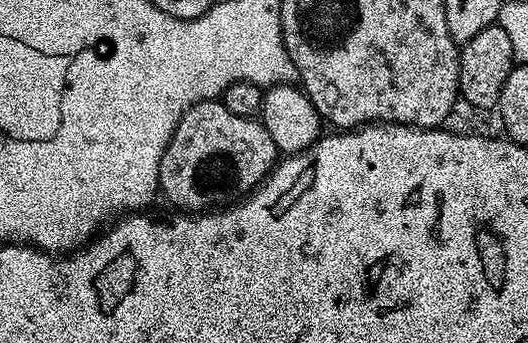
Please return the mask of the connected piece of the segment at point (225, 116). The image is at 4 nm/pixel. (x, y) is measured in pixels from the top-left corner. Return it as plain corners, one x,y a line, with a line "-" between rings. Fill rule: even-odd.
209,99
203,103
192,105
180,117
168,145
164,149
164,157
160,157
158,170
158,185
161,194
171,203
171,208
182,213
205,213
215,205
227,202
226,195
230,197
245,197
254,188
259,187
266,180
267,175
274,170
279,162
280,153
268,137
268,129
254,117
236,117
218,99

